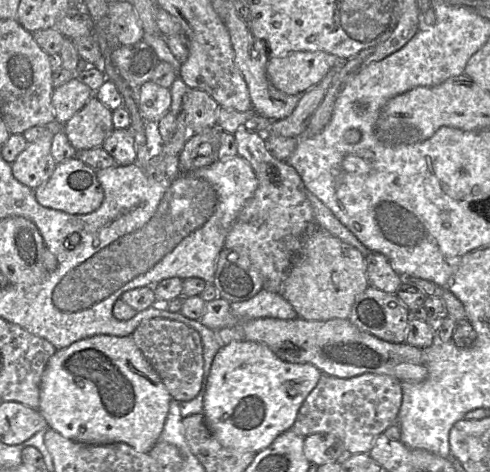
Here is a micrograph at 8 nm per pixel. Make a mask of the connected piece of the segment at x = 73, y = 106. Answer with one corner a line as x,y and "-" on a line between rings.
73,77
68,82
54,88
52,92
52,106
55,115
55,121
65,124
73,115
79,112
86,102
93,95
93,92
86,84
80,82
76,77

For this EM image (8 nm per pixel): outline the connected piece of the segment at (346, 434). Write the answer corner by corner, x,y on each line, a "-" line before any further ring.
322,373
317,385
301,405
291,429
302,437
315,433
330,433
343,442
345,455
366,454
371,450
374,440
397,422
401,402
401,382
391,376
364,373
343,379

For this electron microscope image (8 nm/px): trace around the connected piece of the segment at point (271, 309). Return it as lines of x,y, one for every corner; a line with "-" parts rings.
261,289
253,297
241,302
232,302
231,311
241,321
257,318
290,320
298,318
292,305
279,293

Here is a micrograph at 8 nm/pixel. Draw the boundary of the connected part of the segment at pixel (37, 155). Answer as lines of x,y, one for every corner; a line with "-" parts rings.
48,131
17,156
11,164
12,174
21,184
36,189
52,176
57,163
51,154
53,132

